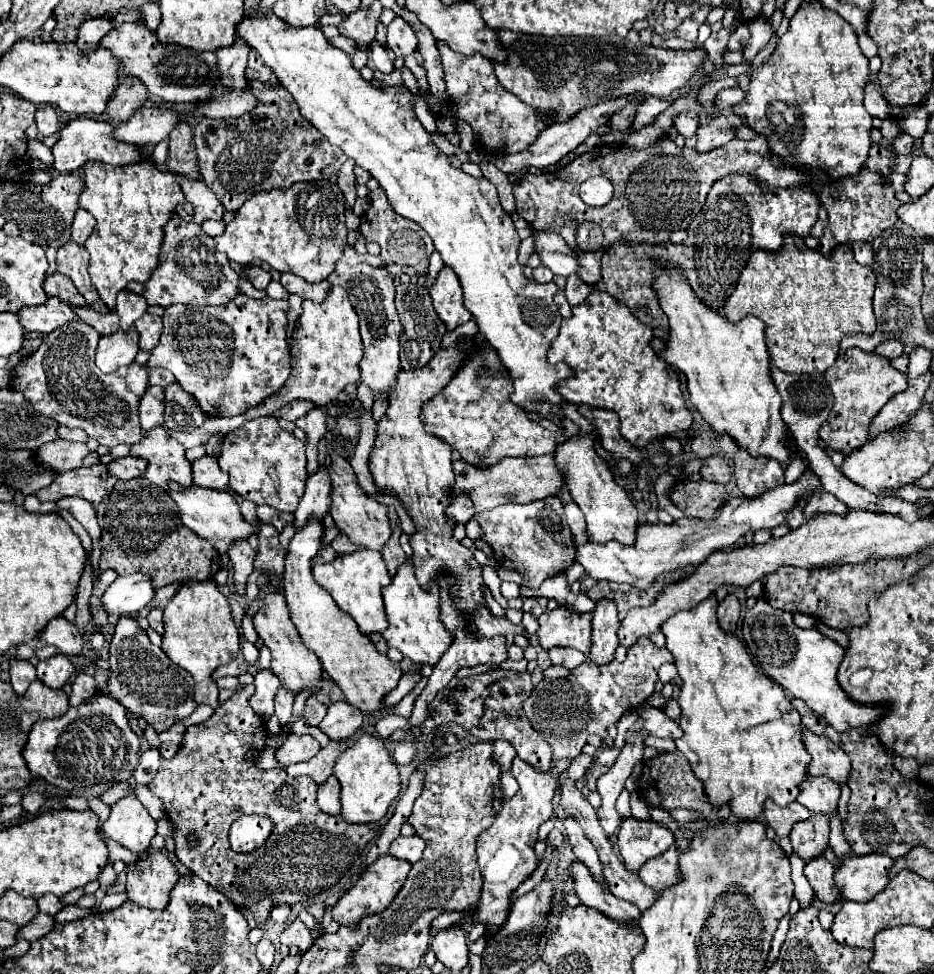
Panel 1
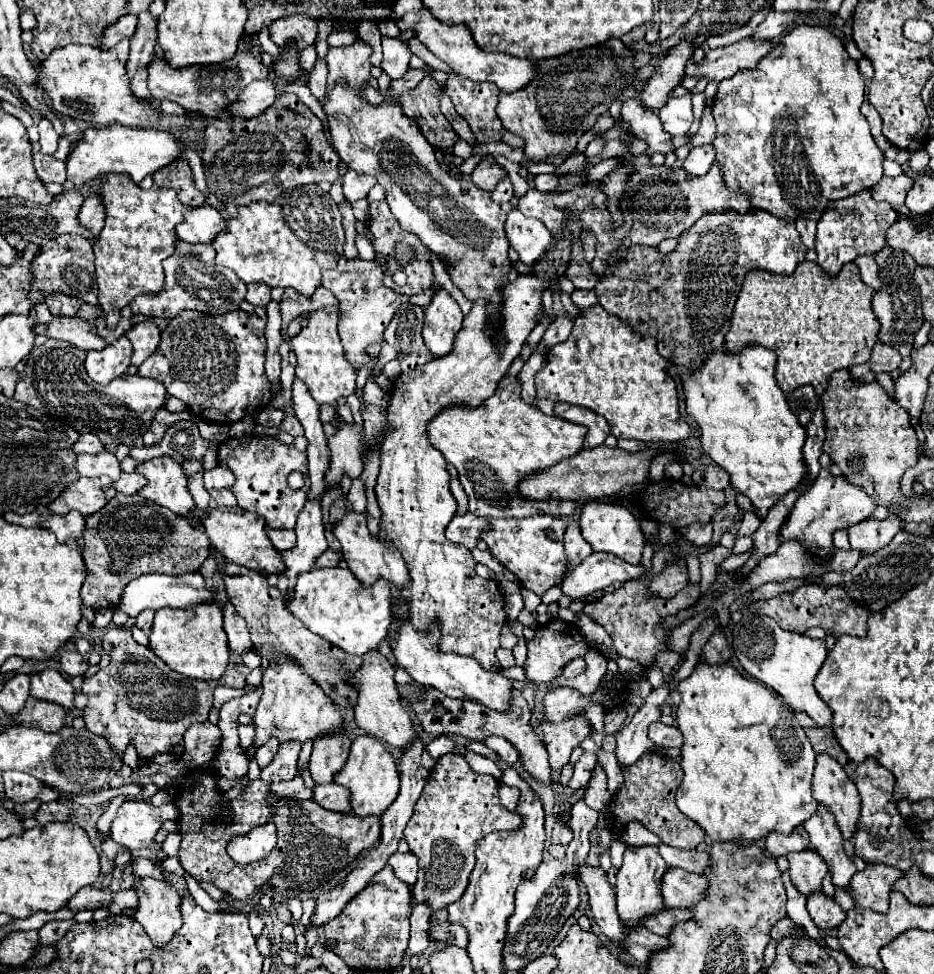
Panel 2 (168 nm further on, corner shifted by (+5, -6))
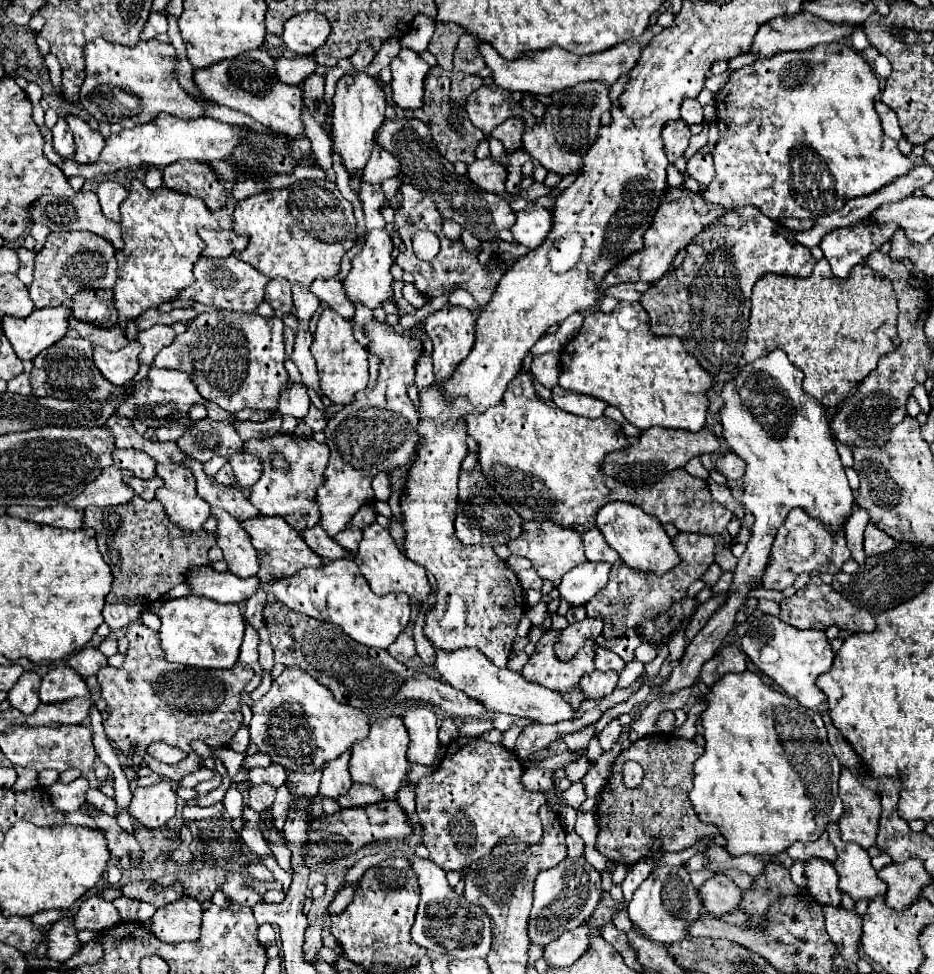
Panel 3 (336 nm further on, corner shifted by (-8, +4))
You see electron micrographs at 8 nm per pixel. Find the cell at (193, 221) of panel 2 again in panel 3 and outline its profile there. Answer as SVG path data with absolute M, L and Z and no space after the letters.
M202 228L200 238L206 242L204 256L208 256L208 258L226 258L234 252L242 252L248 244L246 236L236 236L232 230L212 232L212 230Z

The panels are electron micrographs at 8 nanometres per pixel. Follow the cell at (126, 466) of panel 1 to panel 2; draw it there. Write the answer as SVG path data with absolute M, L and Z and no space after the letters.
M123 472L123 474L119 476L119 480L113 482L113 488L115 488L117 492L123 492L123 494L135 494L135 492L141 490L145 484L147 484L147 482L145 482L145 476L137 474L137 472L133 472L133 474L125 474L125 472Z

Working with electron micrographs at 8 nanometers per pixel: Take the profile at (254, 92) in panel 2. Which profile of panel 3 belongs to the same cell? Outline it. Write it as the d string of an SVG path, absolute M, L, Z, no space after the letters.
M298 56L298 58L280 58L276 60L278 80L284 84L302 84L316 70L314 56Z

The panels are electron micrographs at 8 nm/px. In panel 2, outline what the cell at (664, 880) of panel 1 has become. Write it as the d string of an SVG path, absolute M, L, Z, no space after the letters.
M669 868L665 878L661 878L661 896L665 896L665 906L691 908L703 896L705 888L705 876L681 868Z

